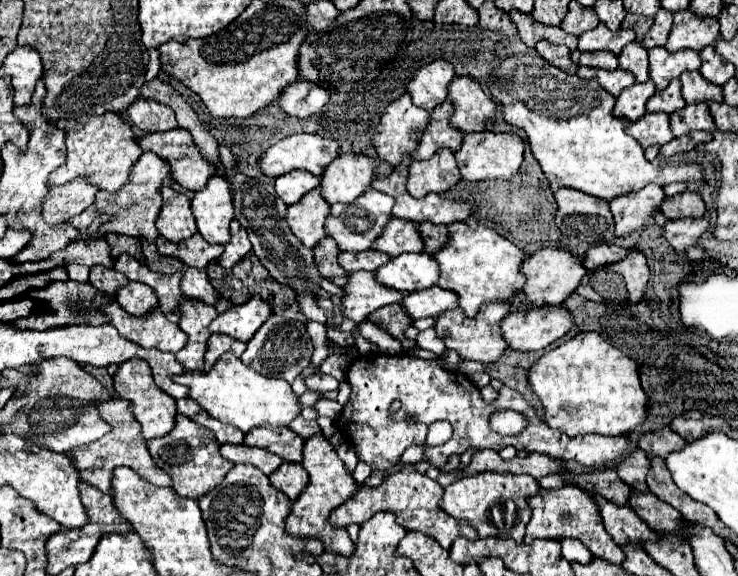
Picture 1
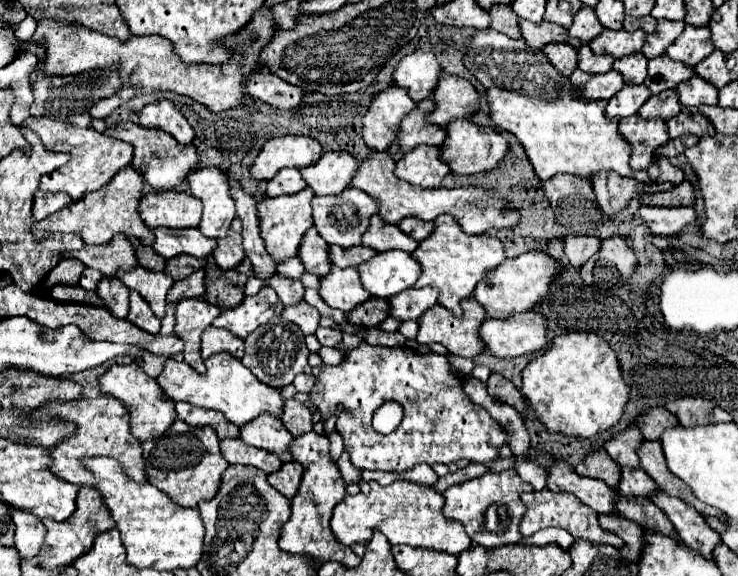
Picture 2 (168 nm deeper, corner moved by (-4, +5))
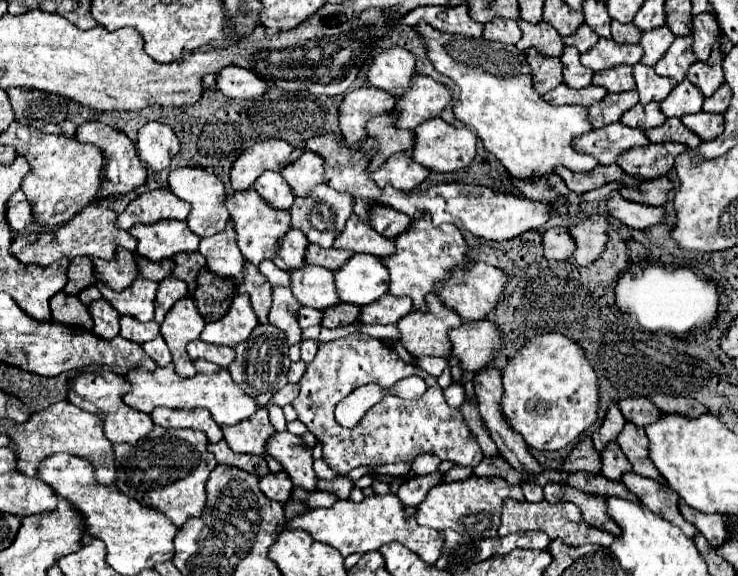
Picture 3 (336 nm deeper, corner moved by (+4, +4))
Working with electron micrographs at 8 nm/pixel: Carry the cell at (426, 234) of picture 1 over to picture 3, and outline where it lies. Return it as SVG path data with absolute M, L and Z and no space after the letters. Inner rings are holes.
M372 204L370 208L370 218L368 224L382 236L386 238L396 238L398 234L402 234L408 226L410 226L410 218L398 210L392 210L392 206L384 206L384 204Z

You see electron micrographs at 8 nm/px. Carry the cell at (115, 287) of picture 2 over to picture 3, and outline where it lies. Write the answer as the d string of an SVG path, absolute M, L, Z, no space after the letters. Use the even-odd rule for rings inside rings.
M98 300L90 306L90 316L94 320L94 334L104 338L104 340L112 340L118 336L118 320L120 316L112 310L112 306L108 306L108 302Z

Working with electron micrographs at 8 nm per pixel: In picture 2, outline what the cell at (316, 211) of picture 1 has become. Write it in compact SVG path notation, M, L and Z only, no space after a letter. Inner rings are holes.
M304 189L296 195L288 197L274 197L274 199L264 199L258 203L258 217L260 217L260 233L264 237L264 245L272 259L278 263L282 259L288 259L298 253L300 243L304 233L314 225L312 221L312 199L314 199L312 189Z

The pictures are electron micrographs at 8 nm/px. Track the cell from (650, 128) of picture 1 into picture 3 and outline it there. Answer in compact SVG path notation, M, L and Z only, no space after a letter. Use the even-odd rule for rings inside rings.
M620 122L608 124L598 130L590 130L572 140L572 148L582 154L592 154L600 164L614 164L616 156L632 146L646 146L650 144L642 130L628 128Z

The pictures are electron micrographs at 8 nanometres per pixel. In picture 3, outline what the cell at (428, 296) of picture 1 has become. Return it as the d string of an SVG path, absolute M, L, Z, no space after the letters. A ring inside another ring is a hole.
M384 294L384 298L362 306L358 320L362 324L396 324L408 312L412 312L410 298L396 298L392 294Z

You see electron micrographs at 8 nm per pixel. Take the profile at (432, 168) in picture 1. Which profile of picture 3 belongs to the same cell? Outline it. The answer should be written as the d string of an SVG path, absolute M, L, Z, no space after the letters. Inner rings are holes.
M396 152L392 154L382 168L370 174L370 178L376 182L378 188L392 186L400 192L410 192L418 184L424 182L428 176L428 170L420 164L416 164L410 158L410 152Z

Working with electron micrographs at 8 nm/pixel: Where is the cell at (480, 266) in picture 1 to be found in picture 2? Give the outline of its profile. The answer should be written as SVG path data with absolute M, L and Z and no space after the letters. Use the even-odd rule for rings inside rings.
M440 215L434 223L436 223L434 233L428 239L424 239L424 243L420 243L418 249L414 251L414 257L420 259L422 265L422 275L414 287L424 285L438 287L440 289L438 303L452 309L456 315L462 315L460 301L472 297L474 287L488 277L486 273L496 269L506 259L506 249L498 237L490 237L486 233L482 235L464 233L454 217Z

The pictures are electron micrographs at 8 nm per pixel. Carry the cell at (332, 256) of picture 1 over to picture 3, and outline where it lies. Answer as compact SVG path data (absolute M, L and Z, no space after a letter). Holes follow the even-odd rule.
M292 228L284 234L282 244L276 250L276 256L272 258L272 262L282 268L282 270L292 270L292 268L300 268L304 266L304 250L308 246L308 240L304 238L304 234L300 234L300 230Z

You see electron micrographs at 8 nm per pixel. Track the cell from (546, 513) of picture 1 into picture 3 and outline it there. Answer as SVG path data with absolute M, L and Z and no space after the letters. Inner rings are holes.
M508 498L502 506L502 524L498 528L498 536L506 536L512 532L528 532L528 530L540 530L544 534L548 534L552 540L560 538L564 544L568 546L582 546L582 544L598 544L598 546L610 546L614 542L614 536L606 530L598 530L592 528L584 522L580 510L576 510L576 506L568 504L568 502L560 502L560 504L550 504L546 500L542 500L540 504L532 504L532 502L516 502L512 498Z

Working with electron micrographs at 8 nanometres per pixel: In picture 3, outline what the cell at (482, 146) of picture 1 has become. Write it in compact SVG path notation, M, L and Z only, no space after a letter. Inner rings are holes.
M432 118L414 128L412 160L434 172L454 172L468 166L476 156L476 134L468 128L454 128L442 118Z

